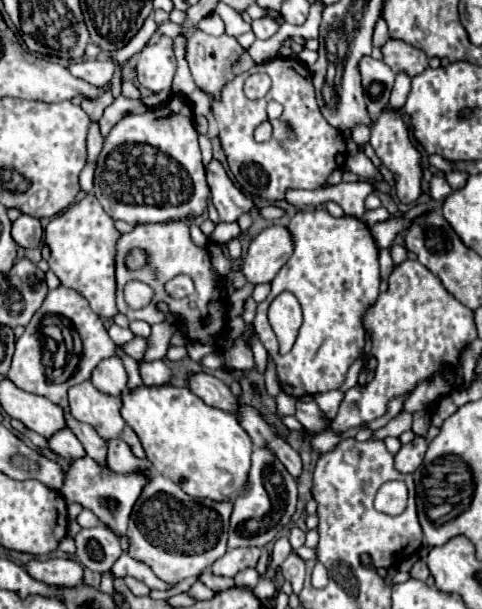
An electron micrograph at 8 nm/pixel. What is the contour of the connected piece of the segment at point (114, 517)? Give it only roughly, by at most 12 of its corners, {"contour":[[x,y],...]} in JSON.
{"contour":[[89,456],[61,488],[125,534],[149,472],[123,476]]}

